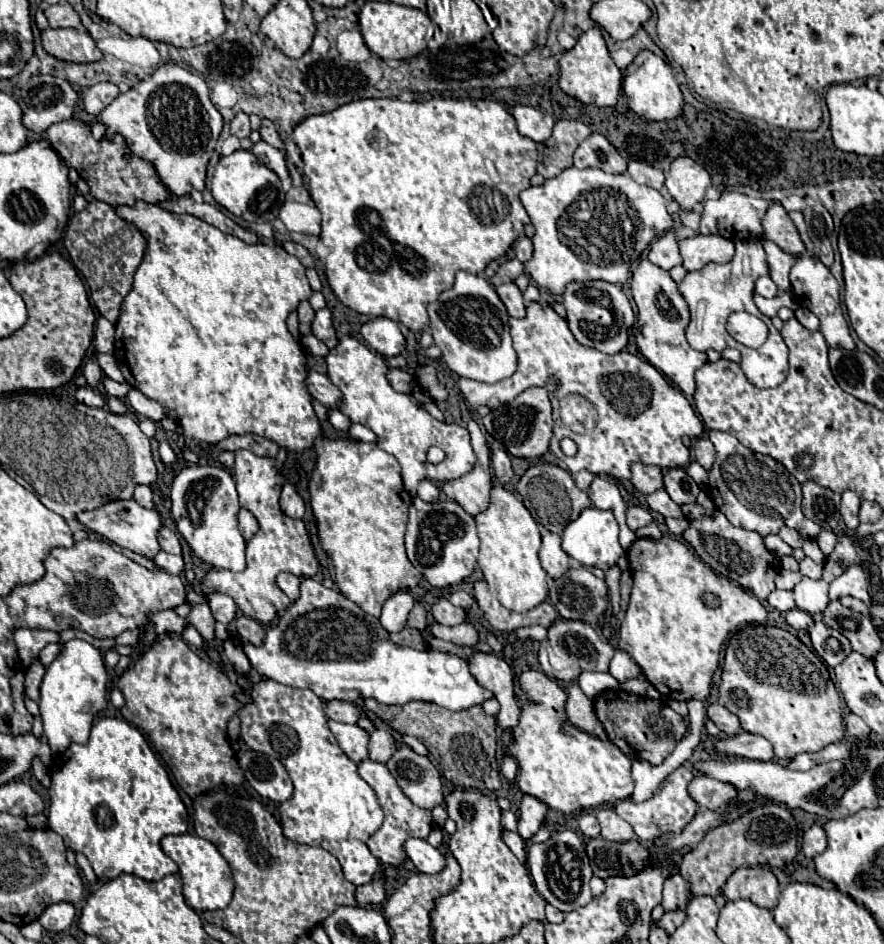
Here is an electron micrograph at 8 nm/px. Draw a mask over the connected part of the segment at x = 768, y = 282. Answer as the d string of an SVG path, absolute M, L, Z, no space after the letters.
M769 274L757 278L757 282L755 282L755 294L763 296L763 298L775 298L775 296L777 296L777 286L775 286L775 282L771 280Z

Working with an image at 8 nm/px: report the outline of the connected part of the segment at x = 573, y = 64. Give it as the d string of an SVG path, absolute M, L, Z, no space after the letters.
M591 28L585 34L581 34L577 44L561 56L559 66L561 66L559 86L565 94L581 100L583 104L593 104L599 108L607 108L607 106L617 104L617 98L621 94L623 74L617 68L617 64L613 62L613 58L609 56L607 44L605 44L599 28Z

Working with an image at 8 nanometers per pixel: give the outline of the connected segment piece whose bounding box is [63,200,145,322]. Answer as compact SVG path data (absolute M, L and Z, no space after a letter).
M91 200L89 206L77 212L65 232L65 248L71 256L73 266L83 274L89 284L91 300L109 322L115 322L119 308L127 292L131 290L133 276L145 254L143 234L129 222L117 216L115 208L101 200Z

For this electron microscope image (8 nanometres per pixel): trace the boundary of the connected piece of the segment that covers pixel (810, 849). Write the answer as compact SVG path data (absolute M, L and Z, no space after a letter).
M813 824L805 834L803 834L803 842L801 842L803 854L807 860L813 860L817 854L821 854L827 848L827 838L823 832L821 824Z

